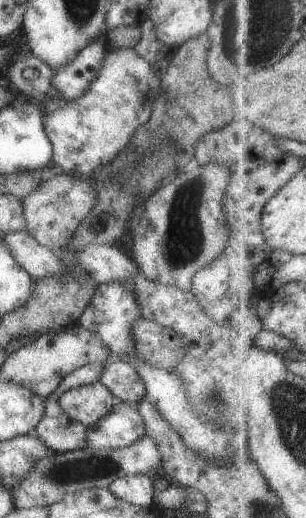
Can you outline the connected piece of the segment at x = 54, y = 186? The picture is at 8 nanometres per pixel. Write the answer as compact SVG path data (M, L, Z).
M63 173L40 181L23 199L25 230L38 244L58 252L80 230L80 224L89 216L95 205L97 193L89 177Z

